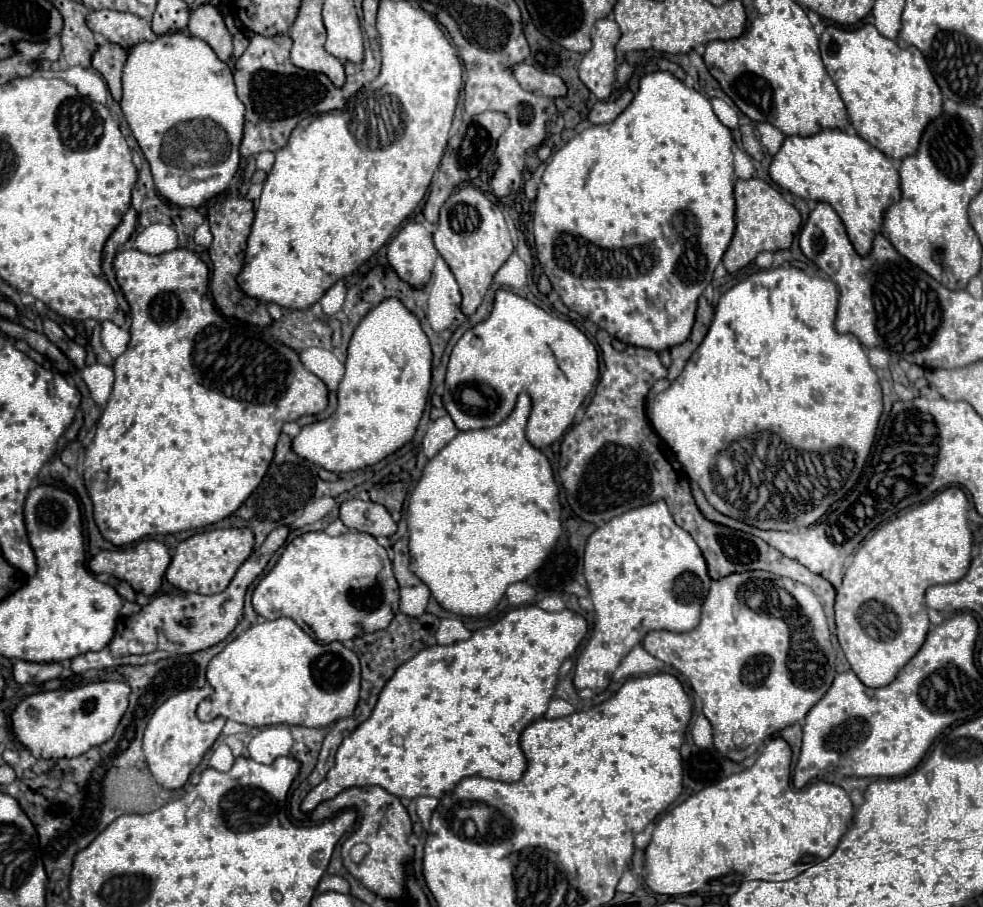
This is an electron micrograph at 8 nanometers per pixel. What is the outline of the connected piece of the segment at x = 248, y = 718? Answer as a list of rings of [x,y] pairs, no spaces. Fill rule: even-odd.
[[[277,618],[251,626],[247,632],[231,640],[207,668],[207,680],[213,686],[213,694],[199,704],[197,716],[203,722],[223,716],[245,726],[273,726],[273,724],[297,724],[307,728],[327,728],[329,724],[353,716],[359,702],[361,666],[353,650],[341,642],[321,644],[303,632],[293,620]]]

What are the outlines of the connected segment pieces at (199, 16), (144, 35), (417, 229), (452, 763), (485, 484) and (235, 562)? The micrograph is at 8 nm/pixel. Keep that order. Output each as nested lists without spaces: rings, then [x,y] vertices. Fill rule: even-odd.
[[[203,4],[197,10],[191,12],[189,18],[189,32],[201,40],[205,40],[215,54],[221,60],[231,58],[231,32],[225,26],[225,14],[223,6],[213,6],[213,4]]]
[[[91,10],[87,14],[87,26],[105,36],[107,40],[121,44],[125,50],[141,40],[155,40],[157,34],[151,30],[147,18],[139,18],[131,12],[119,10]]]
[[[419,222],[405,224],[387,248],[387,260],[393,270],[417,288],[431,278],[435,258],[437,250],[433,246],[433,238]]]
[[[519,606],[493,626],[473,632],[469,640],[421,650],[385,684],[369,720],[343,740],[335,756],[335,766],[325,780],[305,796],[301,810],[311,812],[323,800],[331,800],[353,786],[381,786],[399,798],[443,798],[469,776],[519,782],[527,770],[527,760],[519,746],[521,732],[547,712],[557,685],[559,666],[577,650],[585,634],[587,622],[573,610],[547,612],[539,606]]]
[[[521,392],[515,410],[499,426],[483,428],[483,430],[460,431],[435,458],[431,458],[427,462],[421,480],[417,482],[417,486],[415,486],[413,494],[411,494],[407,510],[407,526],[409,534],[411,534],[408,544],[409,554],[411,554],[411,566],[409,566],[409,570],[417,578],[421,578],[429,586],[433,598],[445,610],[449,610],[453,614],[459,614],[459,616],[485,616],[485,614],[489,614],[499,604],[499,600],[505,596],[509,584],[525,580],[527,576],[531,576],[533,572],[544,565],[555,544],[557,544],[557,538],[561,536],[562,521],[561,505],[558,497],[559,488],[549,460],[535,446],[531,446],[529,440],[525,438],[525,426],[527,426],[529,414],[531,414],[531,398],[529,398],[527,392]]]
[[[221,528],[221,530],[209,530],[209,532],[195,534],[177,546],[177,552],[165,576],[175,588],[183,592],[219,594],[229,586],[237,568],[251,556],[253,542],[255,538],[249,528],[245,528],[243,532],[239,528]]]

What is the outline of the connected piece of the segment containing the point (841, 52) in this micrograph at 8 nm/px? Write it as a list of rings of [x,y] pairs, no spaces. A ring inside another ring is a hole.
[[[871,24],[861,26],[859,30],[827,26],[819,40],[819,48],[827,74],[833,78],[857,134],[863,140],[869,140],[869,144],[881,150],[887,158],[903,160],[905,156],[913,156],[913,152],[917,152],[917,144],[921,142],[921,132],[927,128],[929,120],[943,114],[943,96],[923,54],[913,46],[905,50],[899,48],[893,40],[881,36]]]

